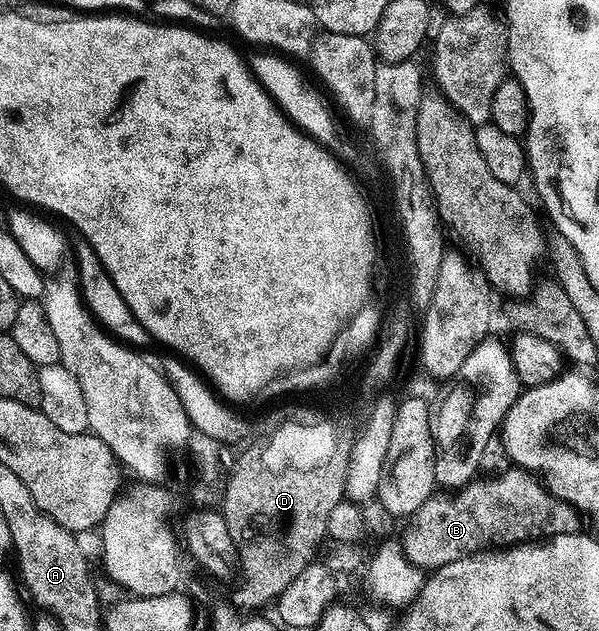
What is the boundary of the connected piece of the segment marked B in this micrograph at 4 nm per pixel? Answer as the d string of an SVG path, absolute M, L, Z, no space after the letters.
M508 468L503 474L483 476L478 480L472 480L454 496L447 497L451 499L439 497L432 497L426 509L421 509L414 514L408 521L411 523L408 524L407 531L401 536L403 551L407 559L420 568L428 568L427 566L440 568L470 554L478 555L482 550L517 546L562 534L578 534L581 530L580 515L567 502L553 497L547 487L533 474L518 468Z

